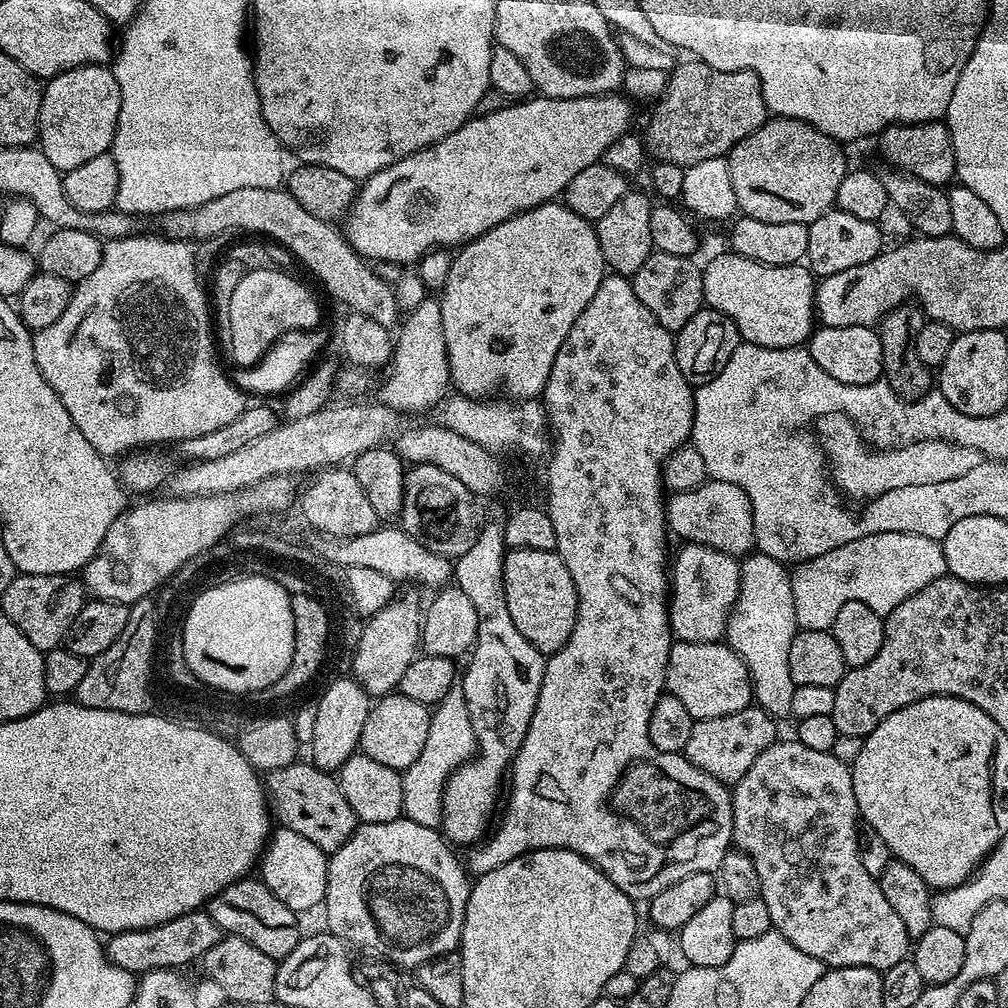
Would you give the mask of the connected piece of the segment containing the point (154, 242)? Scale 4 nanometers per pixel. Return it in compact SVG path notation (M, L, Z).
M133 234L123 236L120 240L107 241L103 245L98 268L73 287L70 302L66 310L62 310L58 322L46 326L34 336L38 370L42 370L46 382L54 386L58 398L62 398L62 406L70 410L70 418L74 418L74 426L82 430L86 442L90 442L90 446L94 446L94 450L98 450L98 454L106 458L113 458L112 456L116 455L119 457L143 446L160 446L156 444L168 443L171 445L177 440L198 438L198 434L210 434L210 430L218 430L221 426L227 426L233 418L238 418L238 414L242 414L242 410L246 407L245 393L237 388L228 376L224 377L224 372L216 361L216 348L212 345L212 328L208 325L210 300L206 295L205 285L203 288L199 278L196 277L196 256L192 253L193 245L187 240L165 236Z

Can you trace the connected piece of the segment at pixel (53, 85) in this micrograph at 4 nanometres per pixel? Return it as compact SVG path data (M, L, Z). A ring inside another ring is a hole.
M83 64L74 70L51 77L43 85L40 102L40 126L38 129L38 147L50 158L53 166L61 172L74 170L74 166L83 166L90 158L108 152L116 136L116 127L120 117L120 91L118 78L111 67L103 64Z

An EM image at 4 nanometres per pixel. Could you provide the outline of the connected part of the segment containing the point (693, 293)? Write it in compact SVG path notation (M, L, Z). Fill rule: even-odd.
M652 251L650 258L638 266L638 270L630 278L634 294L638 294L638 302L658 318L662 327L670 333L677 333L705 307L704 302L704 273L701 265L695 259Z

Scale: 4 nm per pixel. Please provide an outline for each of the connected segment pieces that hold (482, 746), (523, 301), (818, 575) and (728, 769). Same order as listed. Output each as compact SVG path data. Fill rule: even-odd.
M485 523L474 538L474 546L454 562L455 587L470 597L476 615L476 643L467 657L468 669L462 672L466 710L470 710L476 735L476 755L455 768L444 787L442 832L453 845L475 845L489 831L497 811L496 799L502 796L500 783L505 783L512 759L526 738L544 681L544 653L522 638L506 607L505 555L503 523Z
M563 202L526 210L463 245L453 255L450 278L446 278L446 286L438 296L451 387L459 395L473 398L503 393L509 401L519 402L539 397L550 378L554 358L558 358L558 350L566 342L566 334L570 334L570 326L590 306L590 298L602 286L605 275L595 227Z
M883 532L834 546L834 550L803 560L791 569L797 629L829 631L846 602L866 602L870 610L885 617L906 598L945 576L947 570L941 541L922 534Z
M749 706L722 718L698 720L693 723L690 742L686 742L683 755L698 770L726 785L735 786L742 774L746 774L746 770L754 766L754 758L758 758L762 750L776 743L776 724L777 721L759 706Z

